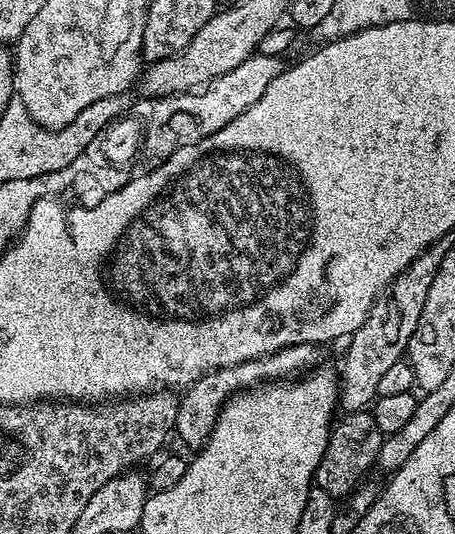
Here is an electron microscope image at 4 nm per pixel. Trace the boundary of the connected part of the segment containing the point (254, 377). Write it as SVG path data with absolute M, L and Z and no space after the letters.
M270 355L205 373L195 384L188 386L180 394L177 418L173 424L175 437L178 437L190 451L200 449L211 435L219 411L233 394L240 393L242 389L252 389L253 386L268 382L270 379L289 379L294 375L304 374L310 368L311 362L307 358L289 356L293 355Z

